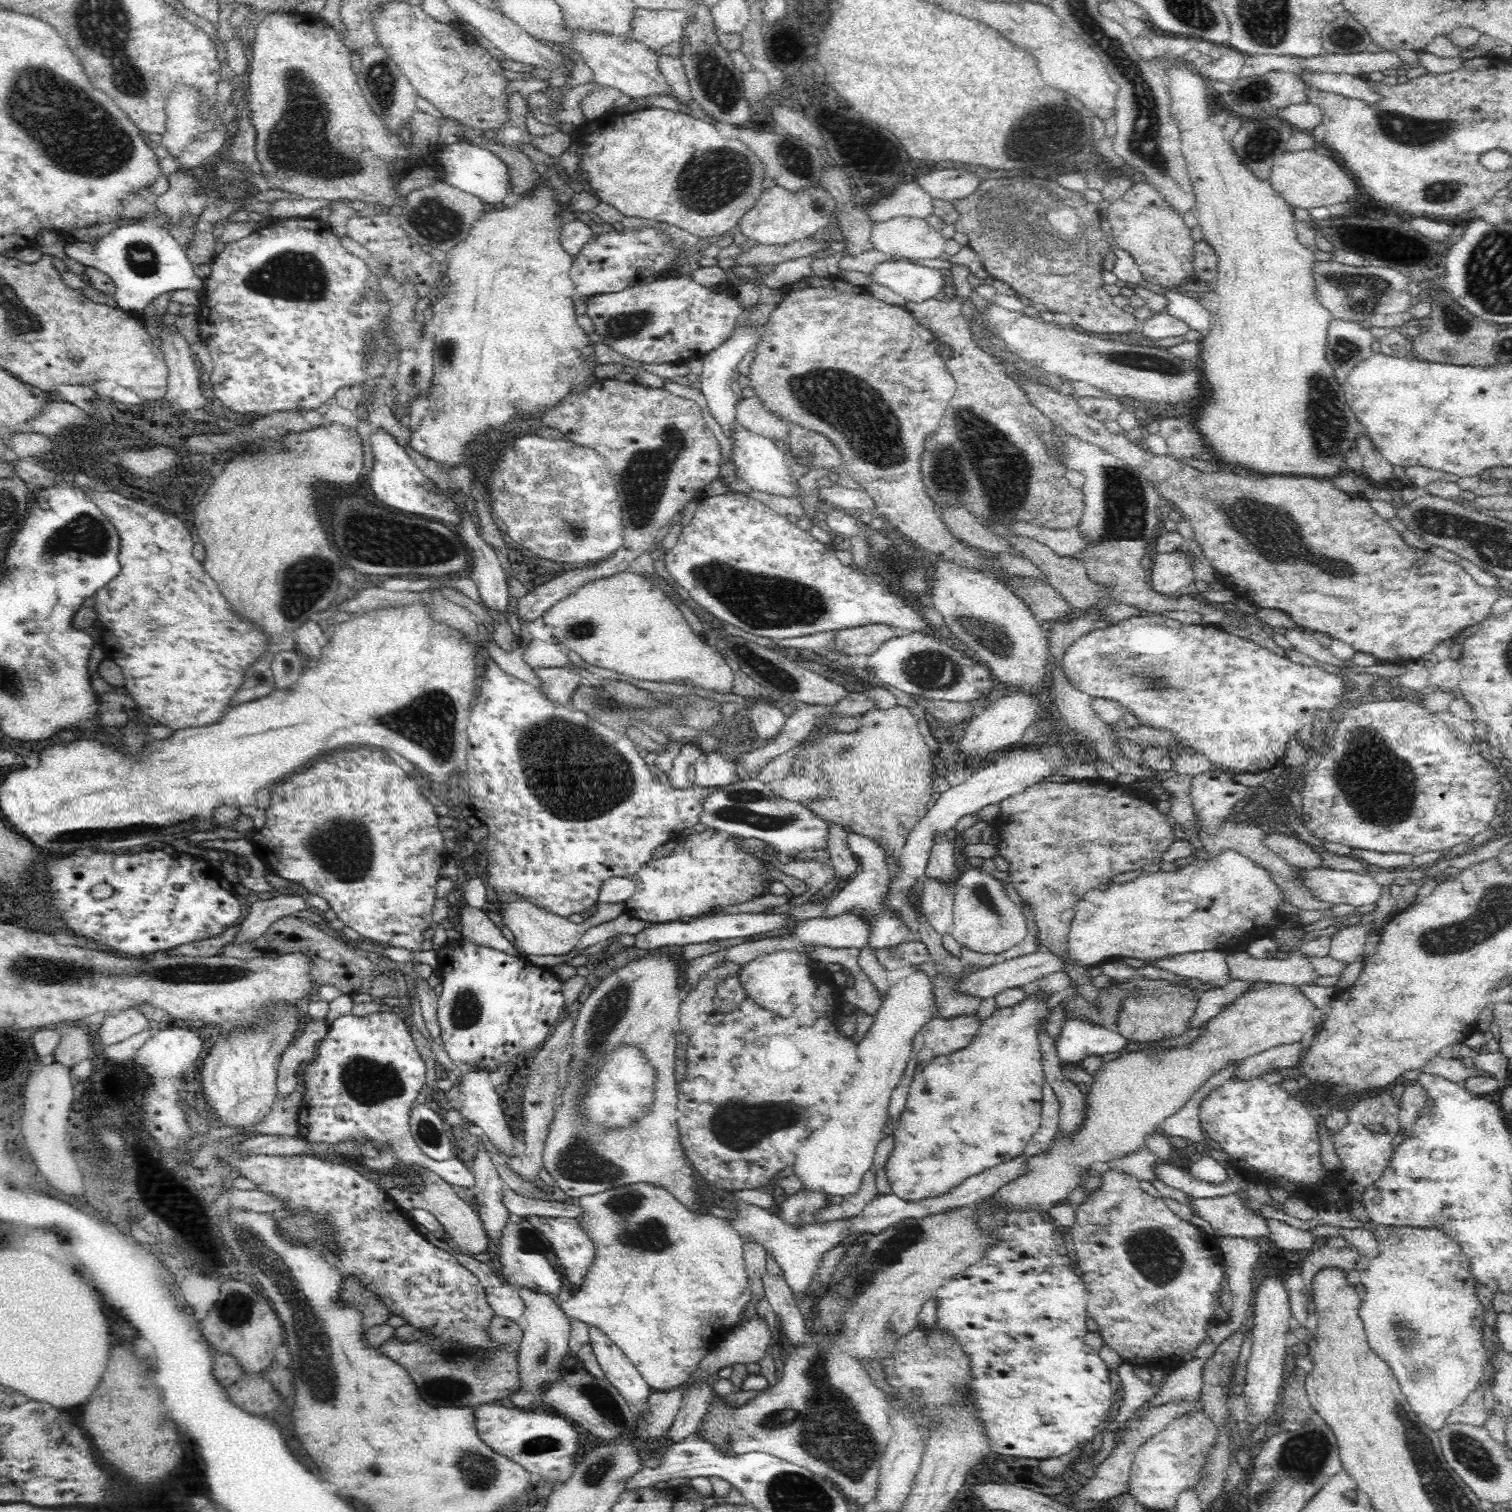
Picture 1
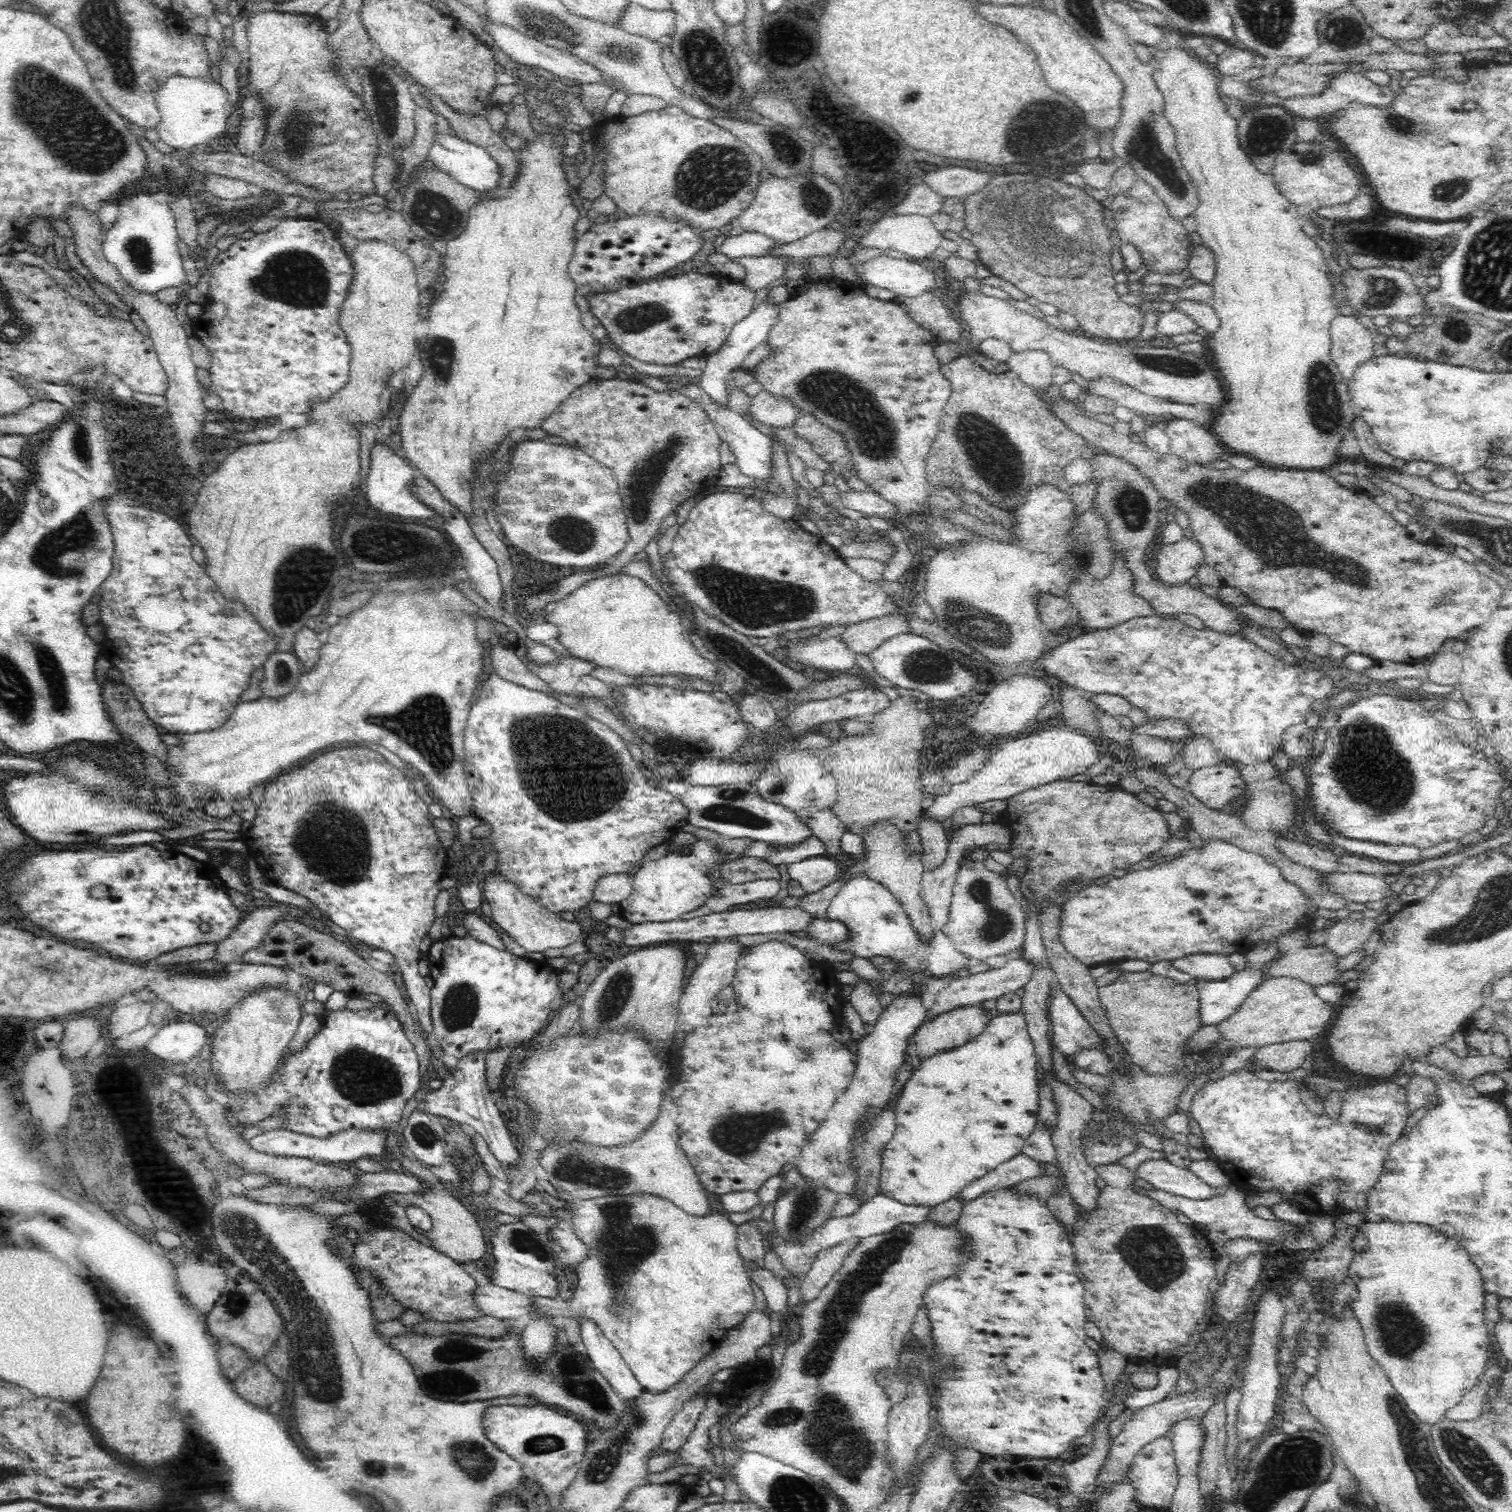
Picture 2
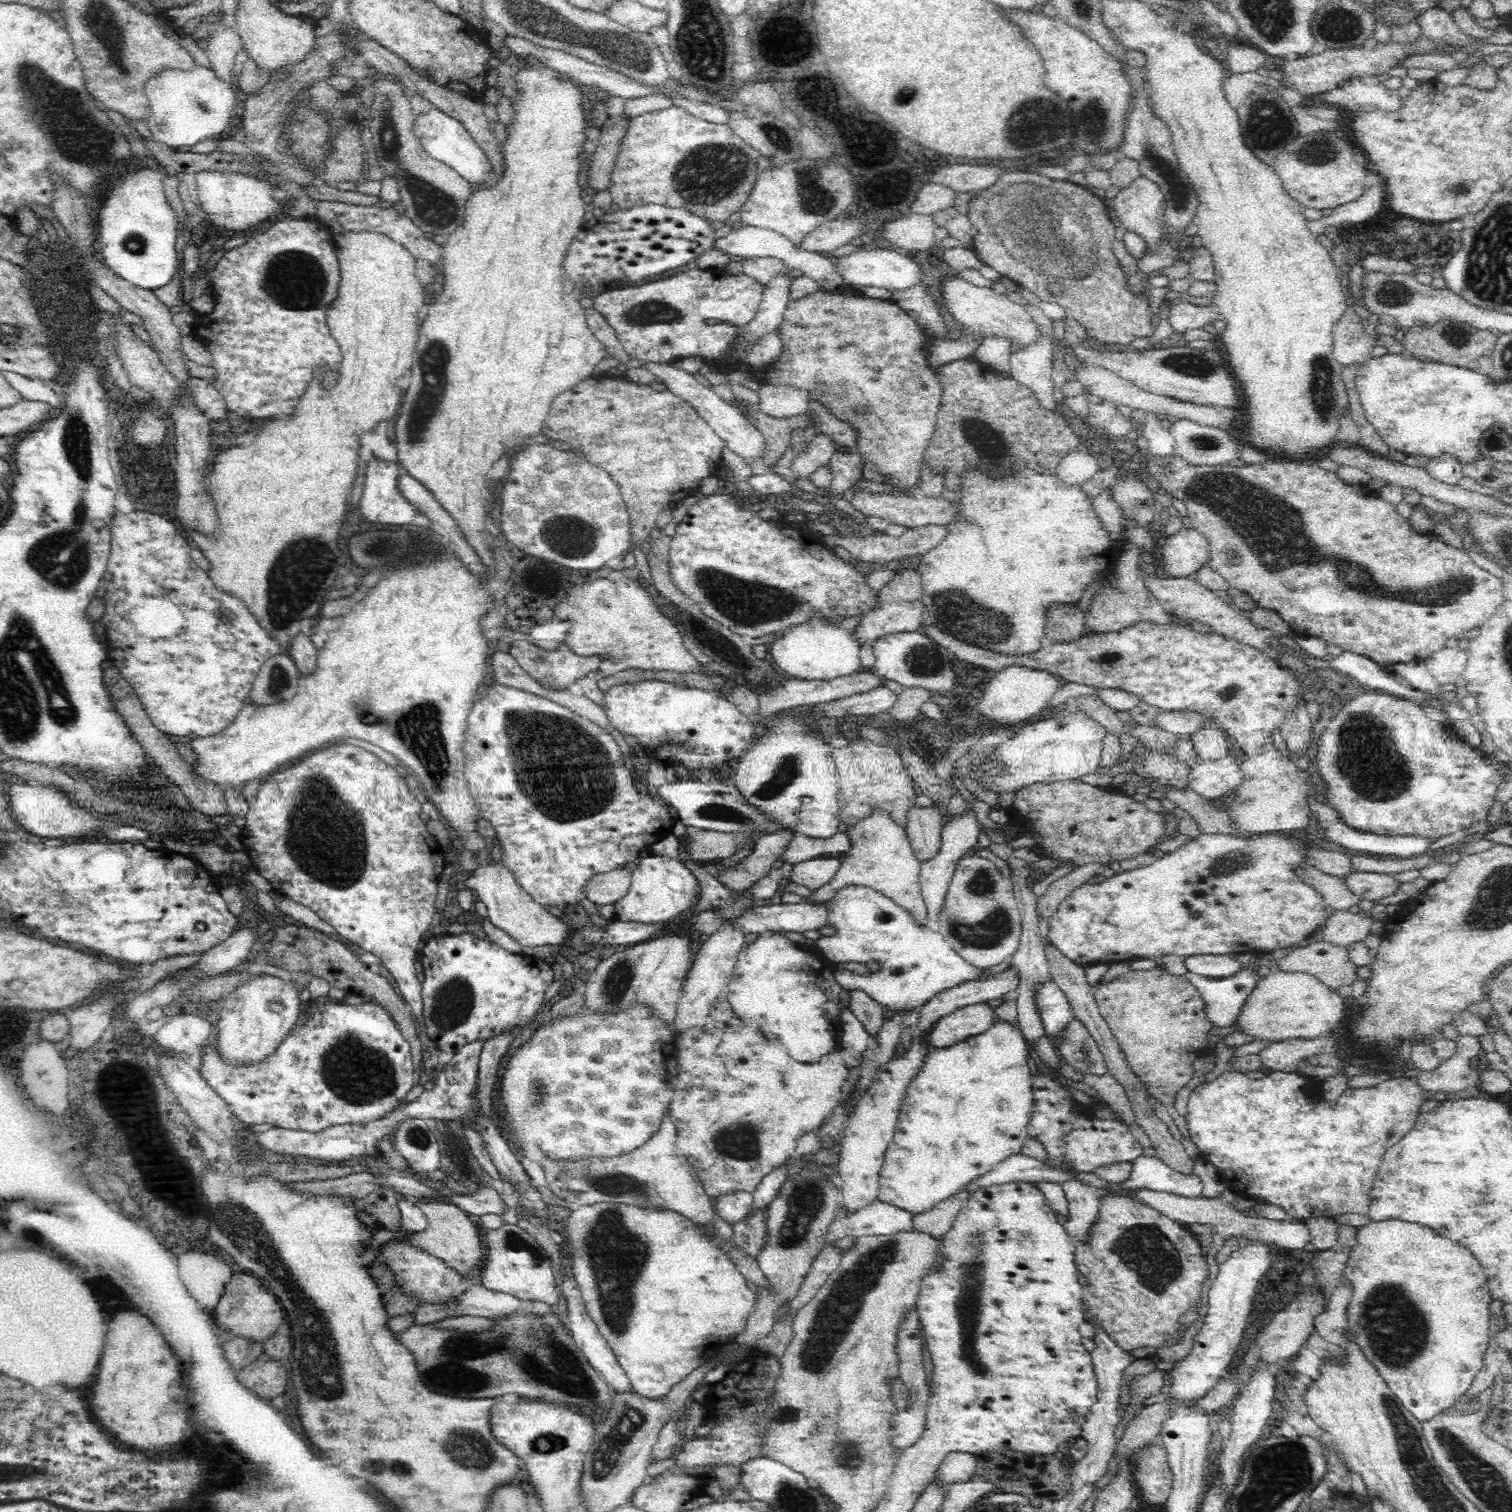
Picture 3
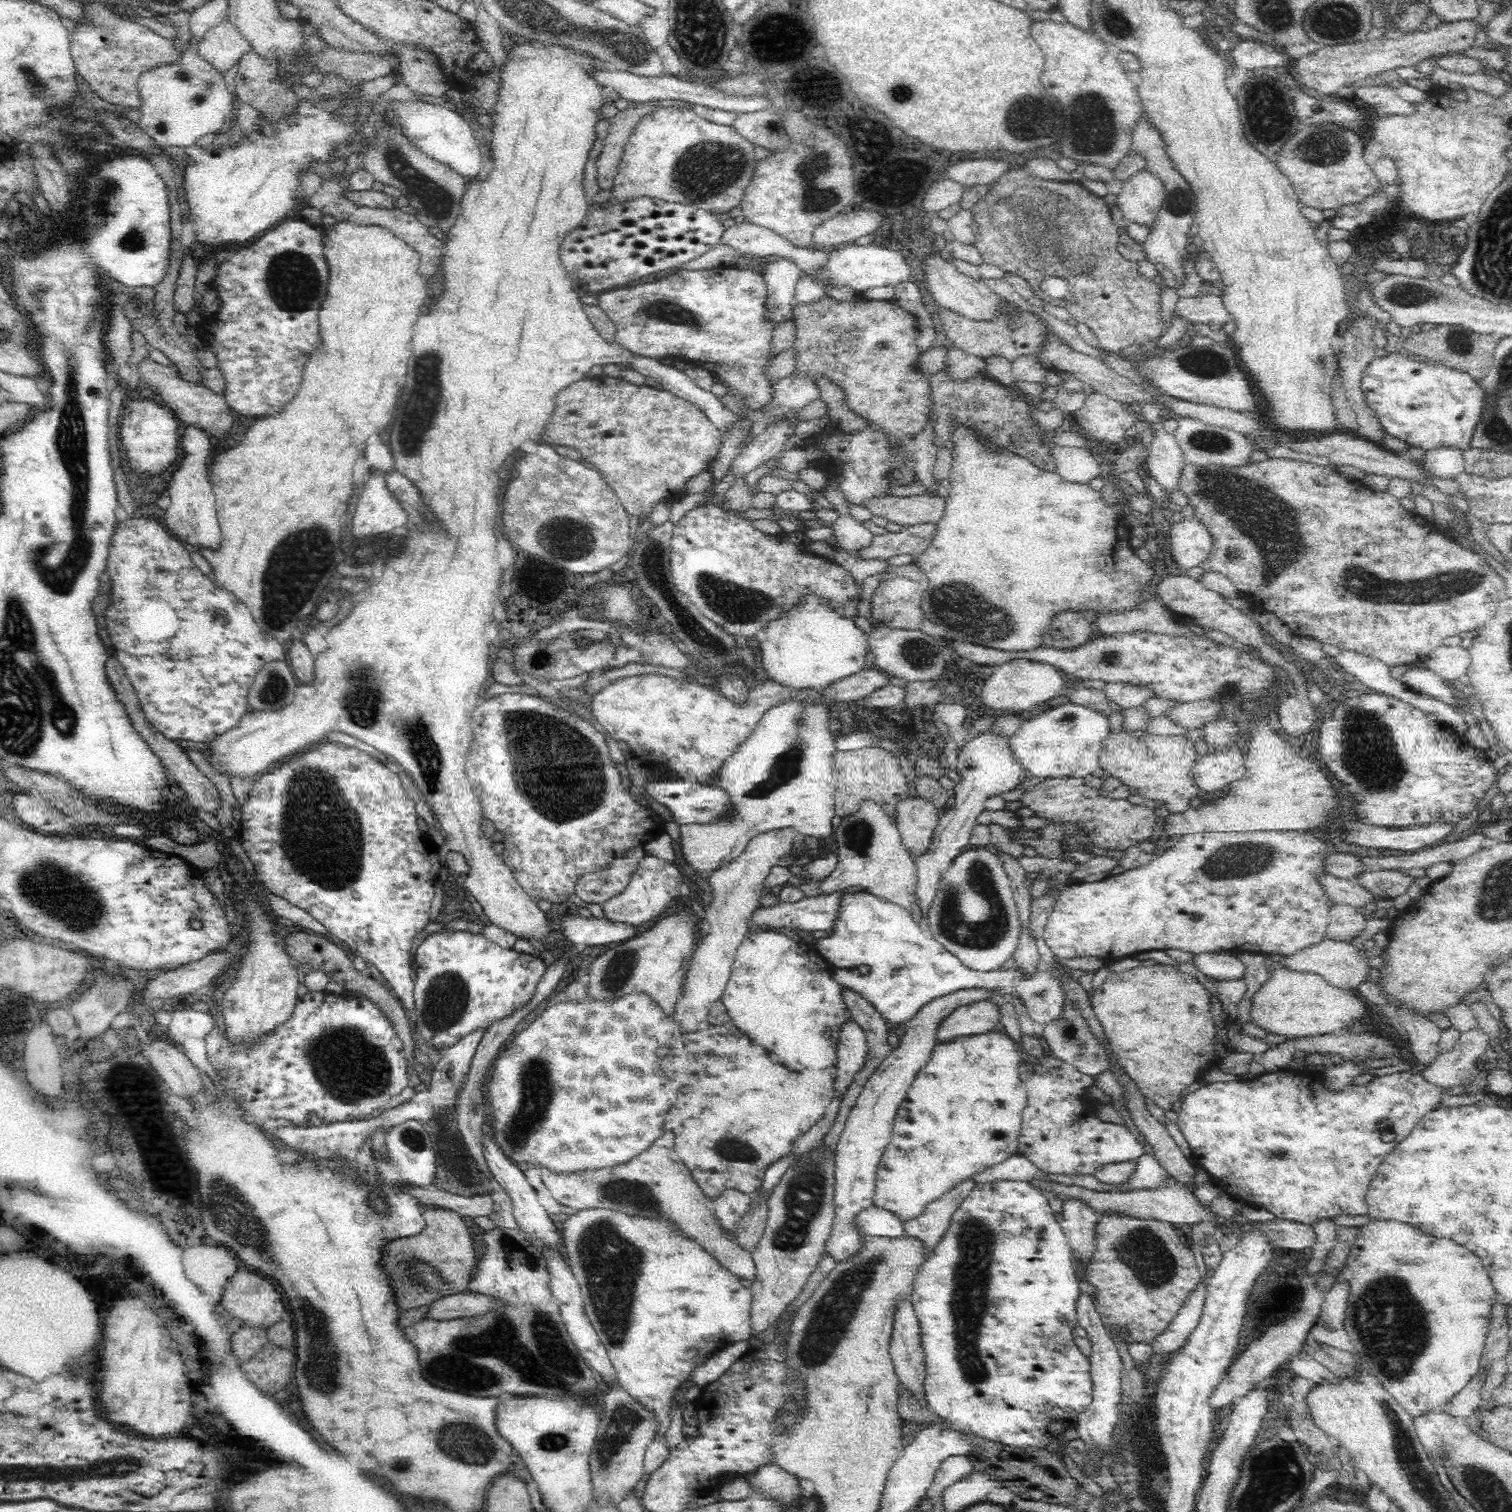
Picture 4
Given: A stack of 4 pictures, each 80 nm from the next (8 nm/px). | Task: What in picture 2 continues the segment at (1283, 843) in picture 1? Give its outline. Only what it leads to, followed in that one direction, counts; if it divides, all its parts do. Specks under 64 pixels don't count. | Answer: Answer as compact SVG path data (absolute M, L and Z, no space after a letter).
M1284 838L1275 840L1276 848L1282 854L1290 857L1292 861L1304 866L1316 869L1321 873L1332 874L1332 872L1345 872L1347 867L1340 861L1340 855L1326 848L1320 849L1314 845L1307 845Z

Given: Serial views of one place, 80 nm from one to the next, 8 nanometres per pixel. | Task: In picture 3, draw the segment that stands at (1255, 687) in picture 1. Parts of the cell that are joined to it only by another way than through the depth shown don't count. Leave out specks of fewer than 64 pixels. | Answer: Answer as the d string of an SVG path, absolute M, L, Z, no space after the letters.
M925 622L924 633L932 637L956 658L976 664L982 668L1004 668L1010 665L1022 665L1038 670L1048 670L1062 679L1063 682L1076 682L1096 688L1116 687L1136 693L1141 702L1154 706L1159 711L1197 710L1202 711L1210 725L1222 727L1228 733L1228 739L1233 740L1246 755L1257 753L1263 742L1276 728L1280 728L1284 711L1294 710L1298 702L1298 691L1303 689L1302 679L1293 671L1283 667L1278 662L1272 662L1265 654L1252 646L1246 646L1234 639L1228 639L1214 632L1200 633L1186 624L1172 626L1156 626L1140 622L1122 632L1089 633L1078 642L1070 644L1055 643L1041 646L1036 652L1020 654L1004 654L985 649L979 645L946 636L935 626Z

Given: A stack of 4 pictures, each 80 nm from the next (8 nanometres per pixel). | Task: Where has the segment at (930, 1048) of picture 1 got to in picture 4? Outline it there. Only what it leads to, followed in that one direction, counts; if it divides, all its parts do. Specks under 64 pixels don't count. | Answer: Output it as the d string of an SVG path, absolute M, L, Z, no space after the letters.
M991 998L960 1005L940 1023L937 1030L938 1042L946 1044L958 1037L991 1032L998 1022L1000 1007Z

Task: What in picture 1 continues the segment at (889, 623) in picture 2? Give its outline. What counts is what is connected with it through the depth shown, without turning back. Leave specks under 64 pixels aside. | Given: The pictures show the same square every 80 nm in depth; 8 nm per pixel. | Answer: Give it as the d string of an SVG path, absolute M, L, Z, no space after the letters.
M870 623L836 631L830 645L848 656L865 654L869 657L886 640L895 637L896 632L900 632L900 630L896 630L894 625Z

